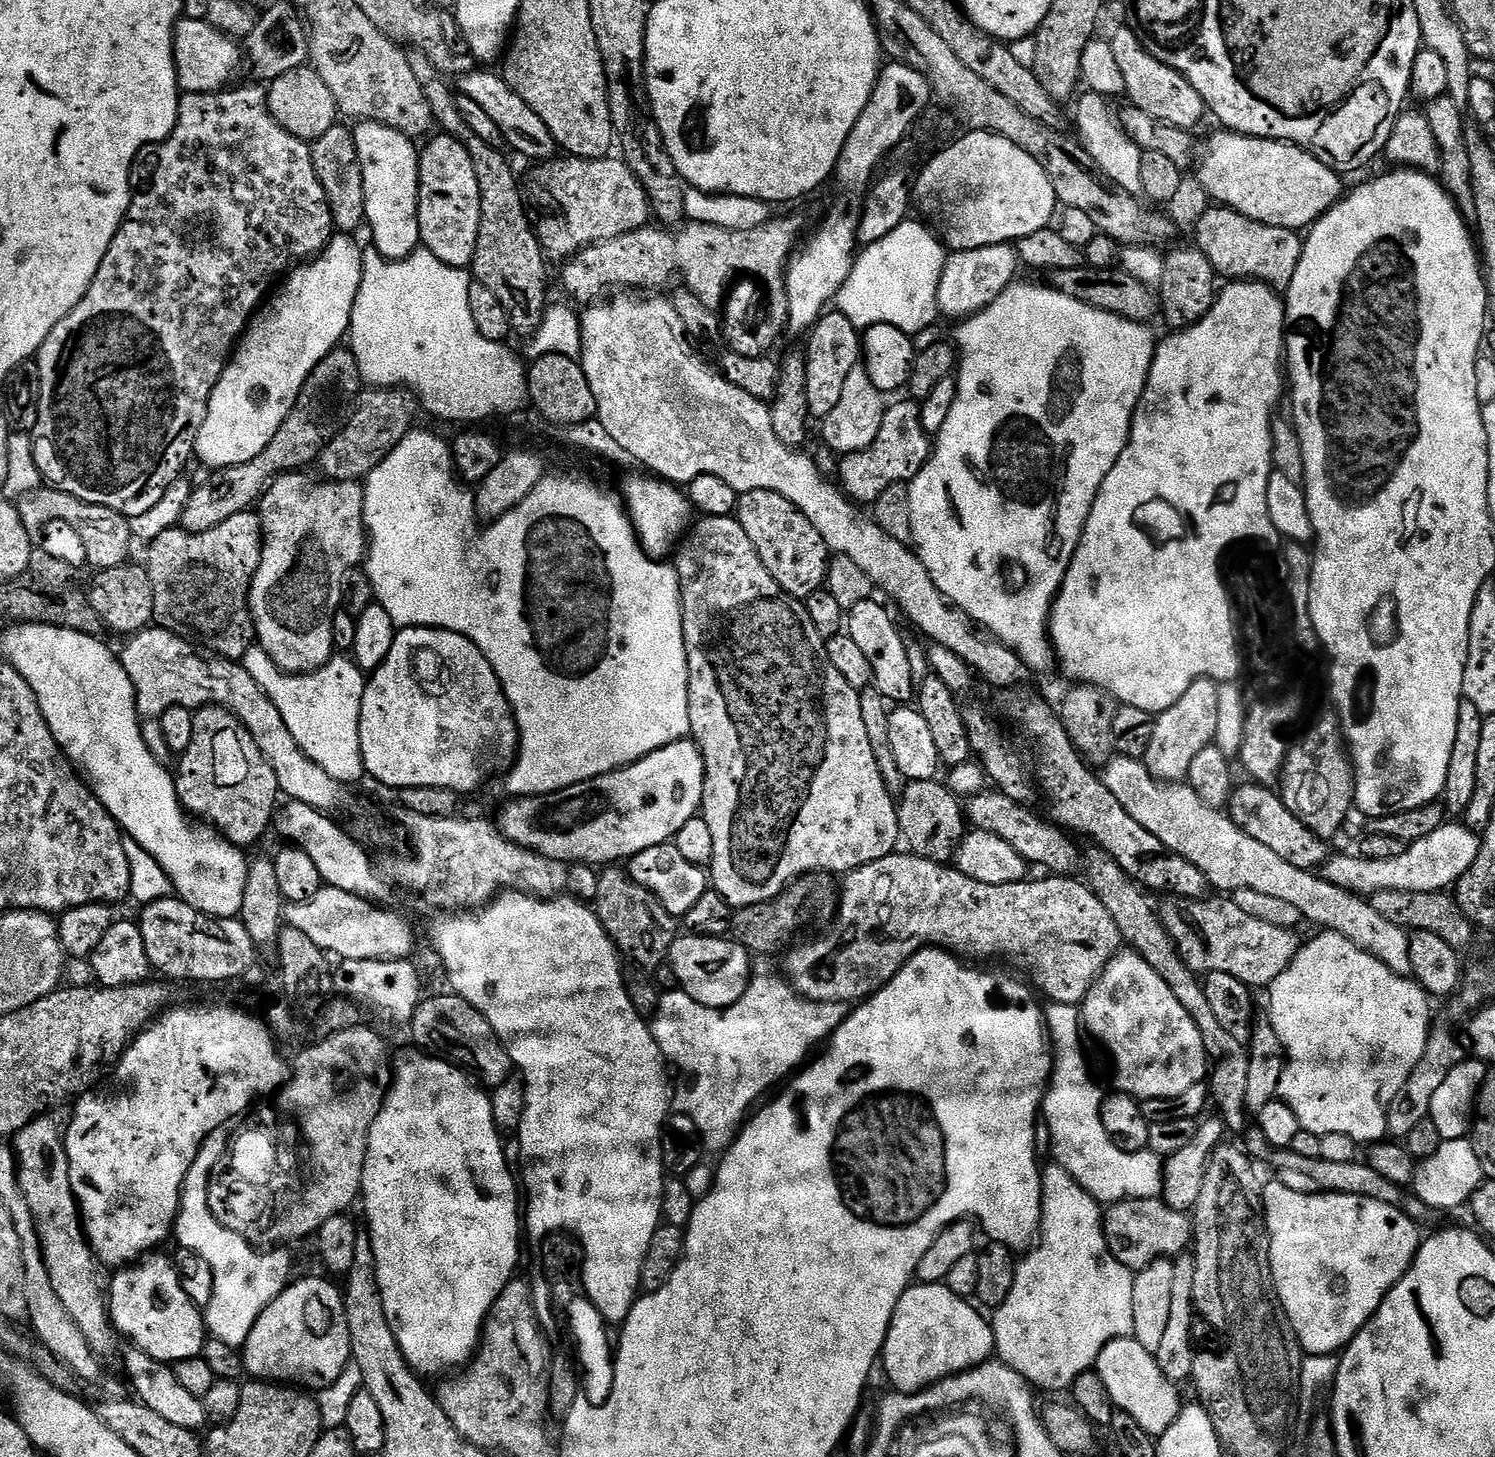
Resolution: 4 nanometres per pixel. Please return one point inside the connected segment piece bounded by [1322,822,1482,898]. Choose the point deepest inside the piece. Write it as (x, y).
(1433, 864)

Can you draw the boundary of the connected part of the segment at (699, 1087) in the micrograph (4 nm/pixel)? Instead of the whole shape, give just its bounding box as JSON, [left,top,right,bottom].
[650,958,850,1154]

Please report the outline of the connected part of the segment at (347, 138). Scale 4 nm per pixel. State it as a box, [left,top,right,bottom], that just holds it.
[311,124,365,234]

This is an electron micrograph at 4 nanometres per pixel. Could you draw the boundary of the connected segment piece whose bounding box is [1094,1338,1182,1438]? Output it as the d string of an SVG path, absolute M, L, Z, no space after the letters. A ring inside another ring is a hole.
M1136 1339L1111 1340L1098 1354L1094 1371L1106 1386L1115 1407L1130 1414L1149 1436L1161 1437L1178 1418L1182 1407L1180 1392L1176 1389L1179 1387L1162 1374L1162 1366L1158 1366L1155 1355Z

